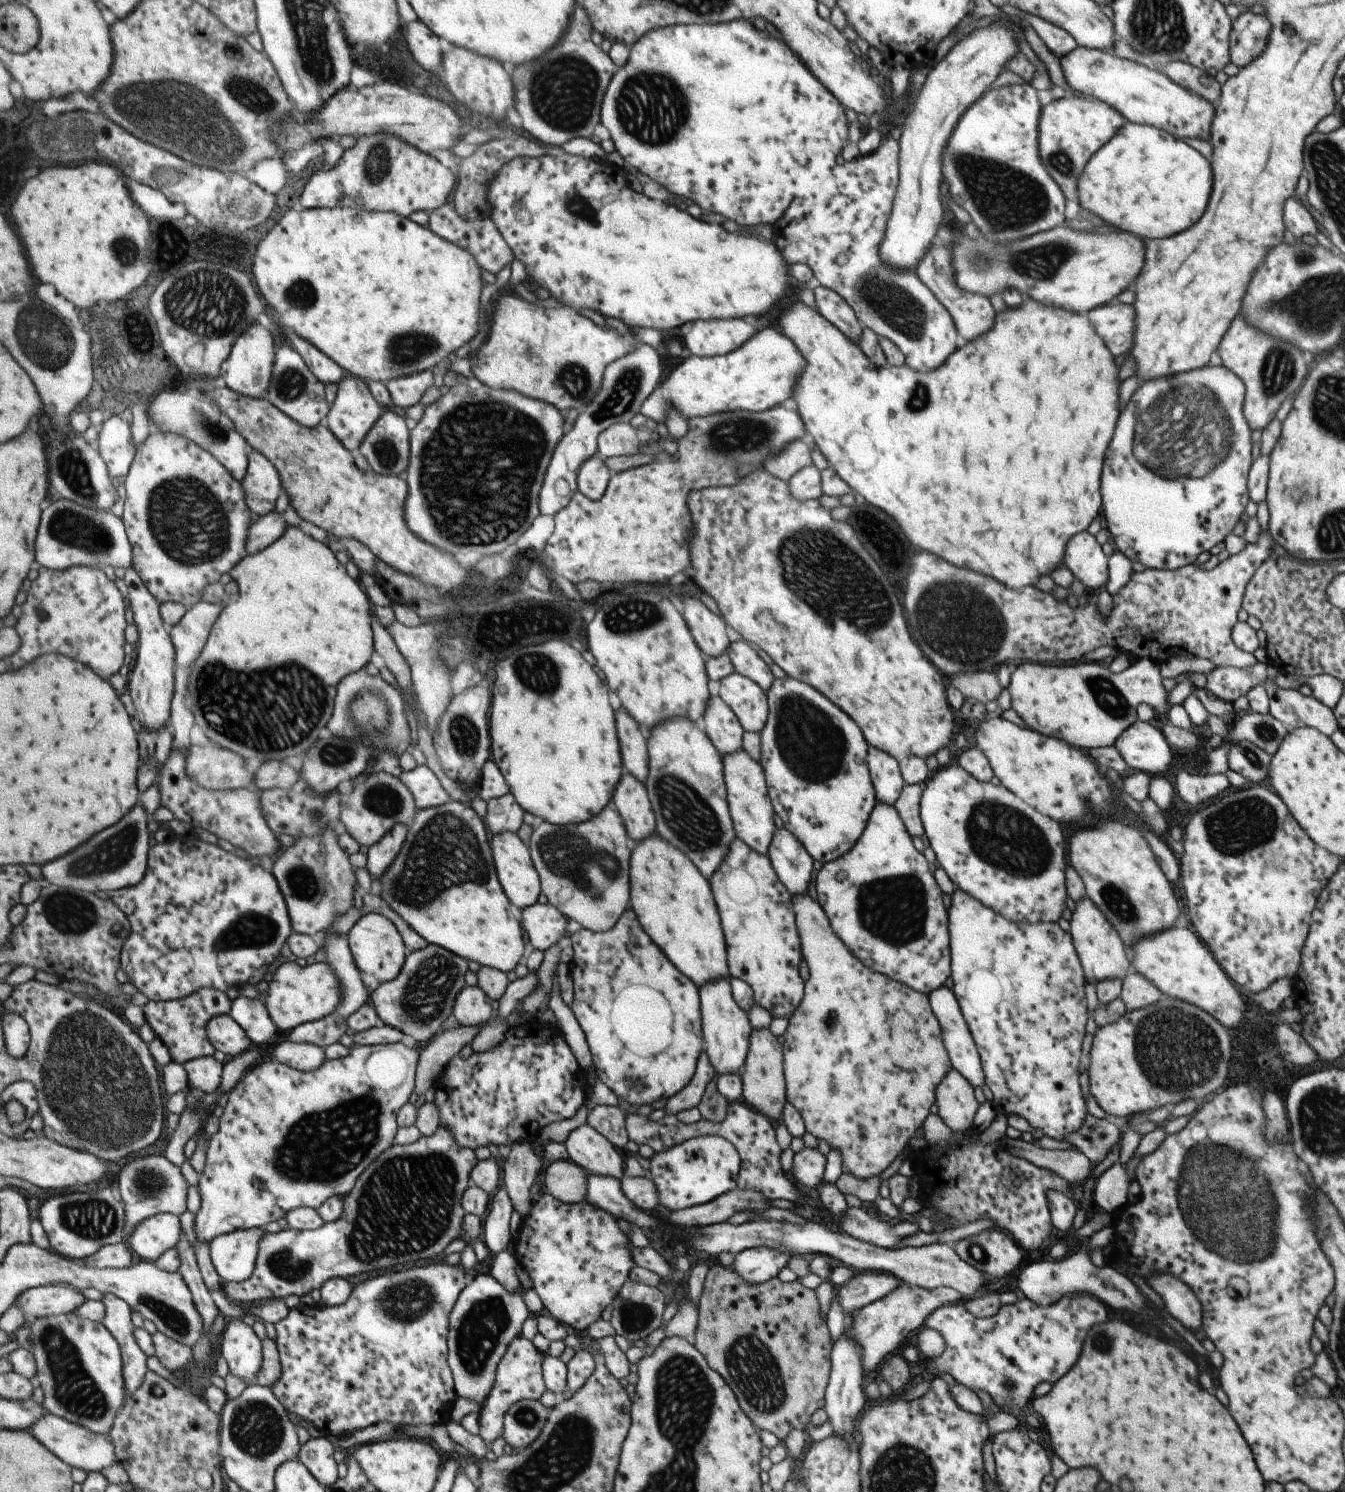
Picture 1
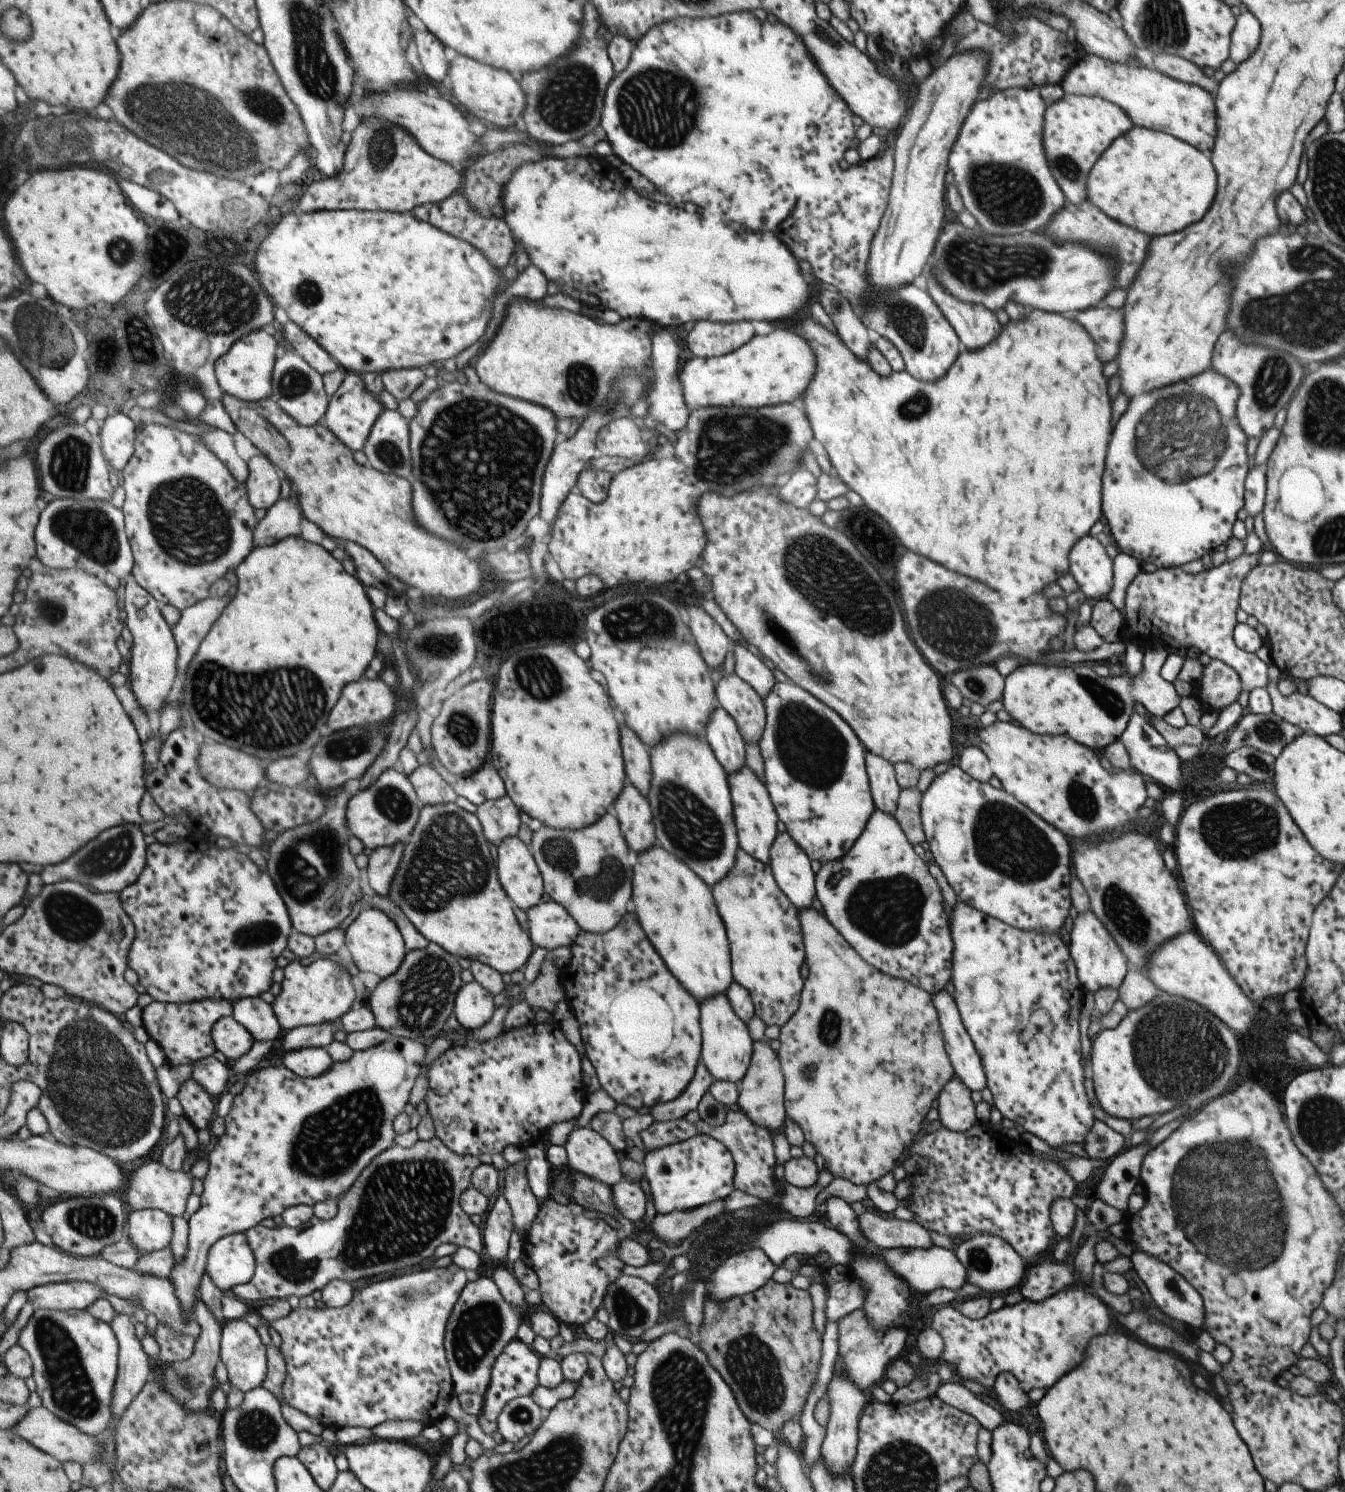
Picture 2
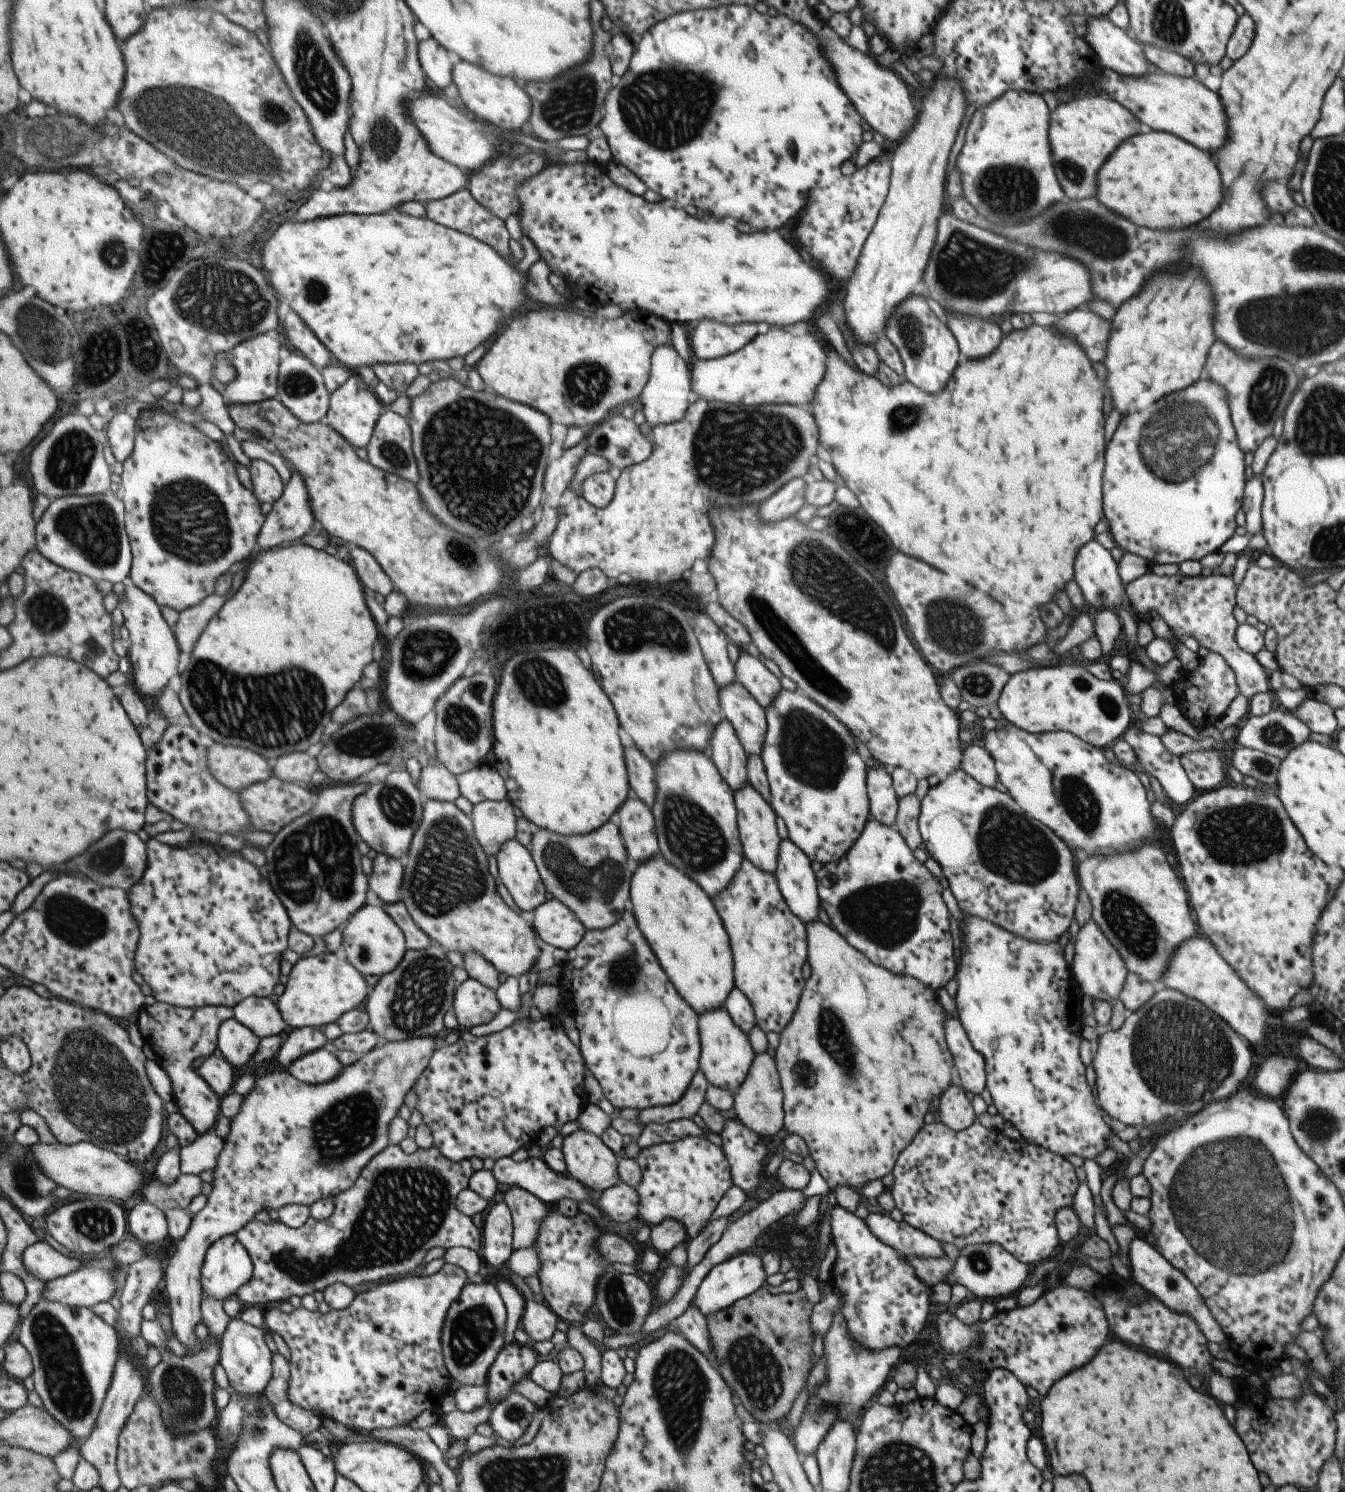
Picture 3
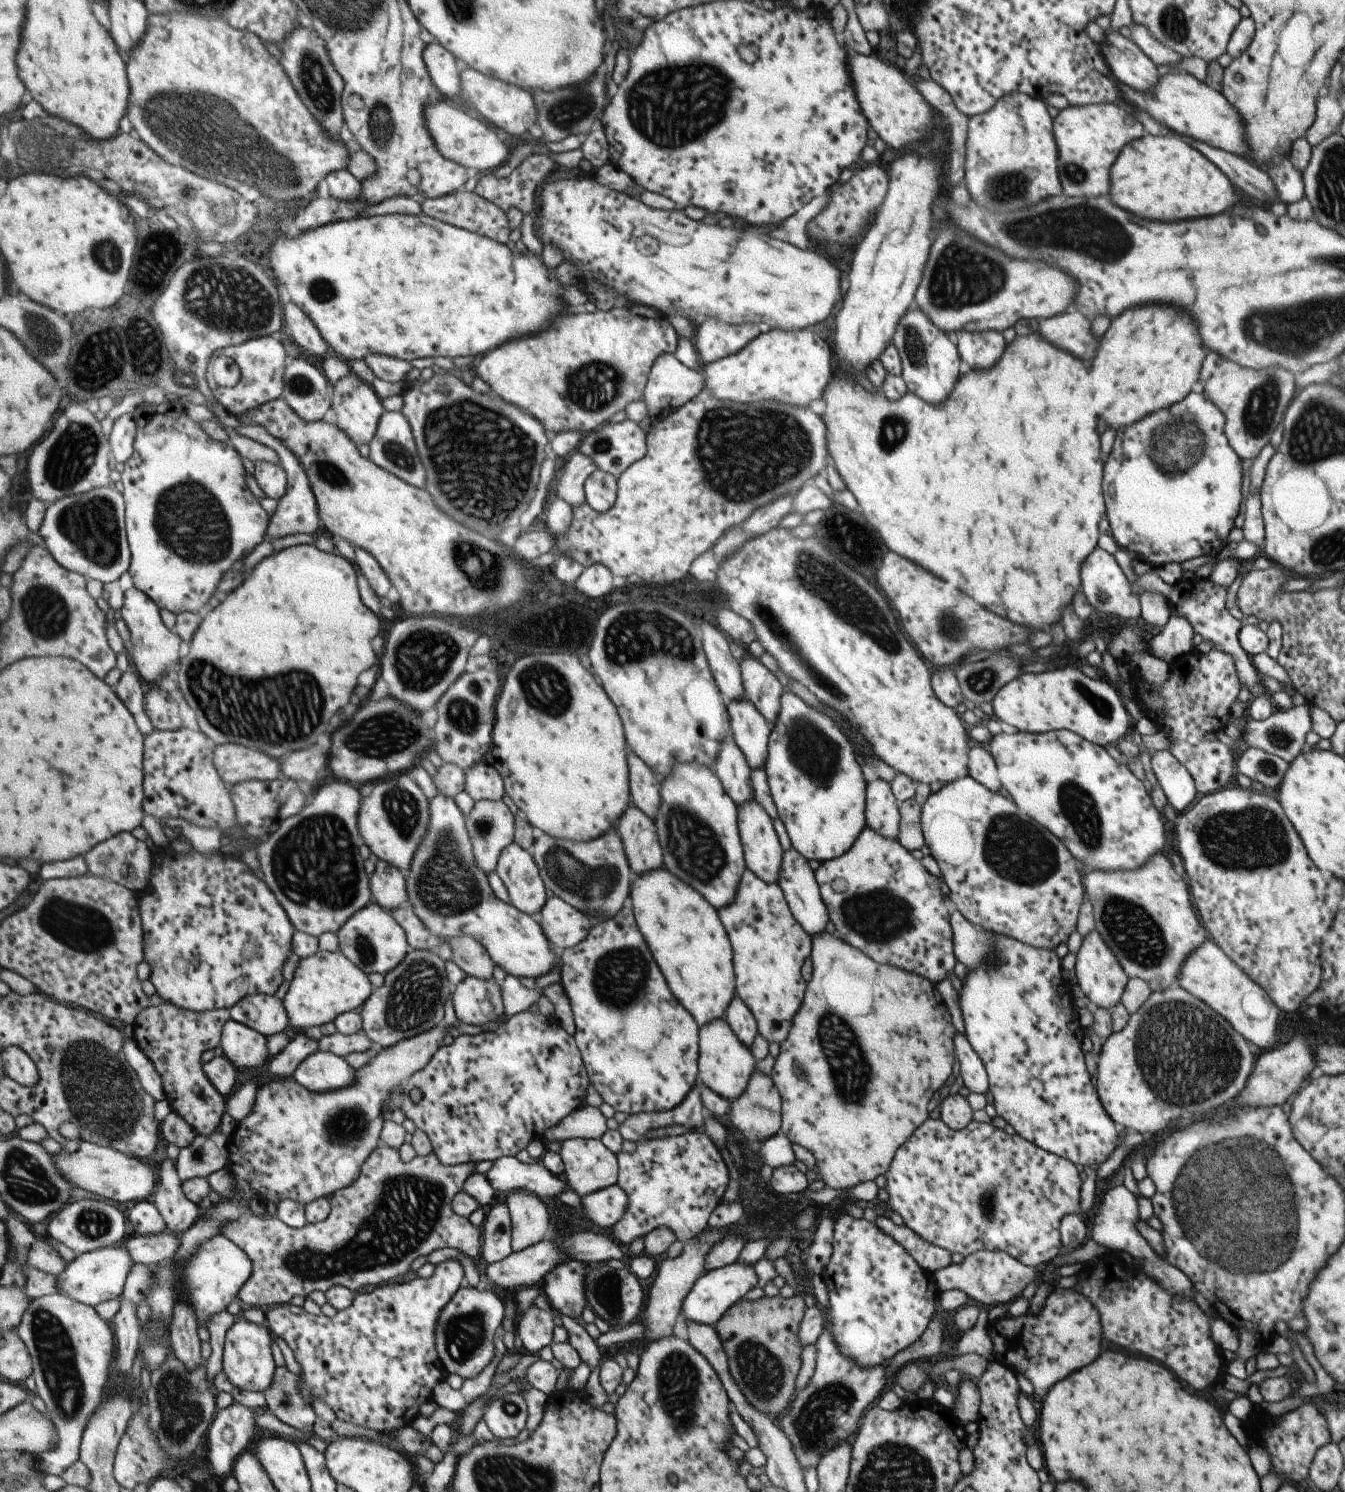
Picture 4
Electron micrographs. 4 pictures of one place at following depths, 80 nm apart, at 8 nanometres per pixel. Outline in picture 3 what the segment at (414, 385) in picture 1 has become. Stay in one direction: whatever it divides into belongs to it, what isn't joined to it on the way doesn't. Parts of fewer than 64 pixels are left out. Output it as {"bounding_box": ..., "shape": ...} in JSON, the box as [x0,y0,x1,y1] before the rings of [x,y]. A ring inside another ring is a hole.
{"bounding_box":[372,363,419,396],"shape":[[[415,363],[375,365],[372,370],[386,386],[396,390],[397,396],[407,394],[407,388],[419,378],[419,365]]]}

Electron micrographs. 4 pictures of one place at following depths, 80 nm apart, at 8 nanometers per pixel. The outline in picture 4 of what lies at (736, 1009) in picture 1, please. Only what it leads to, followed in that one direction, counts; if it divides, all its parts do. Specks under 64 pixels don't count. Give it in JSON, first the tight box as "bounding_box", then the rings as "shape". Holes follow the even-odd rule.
{"bounding_box":[699,1017,756,1101],"shape":[[[724,1017],[716,1018],[710,1024],[703,1025],[699,1037],[699,1080],[705,1087],[709,1087],[720,1097],[733,1101],[747,1086],[751,1071],[756,1061],[751,1051],[741,1042],[729,1028]]]}

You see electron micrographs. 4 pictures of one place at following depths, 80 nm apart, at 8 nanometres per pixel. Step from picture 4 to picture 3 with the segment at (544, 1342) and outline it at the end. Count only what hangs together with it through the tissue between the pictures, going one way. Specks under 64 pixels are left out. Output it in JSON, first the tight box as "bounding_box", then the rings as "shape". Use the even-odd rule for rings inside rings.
{"bounding_box":[502,1262,561,1343],"shape":[[[507,1262],[502,1264],[502,1275],[509,1278],[526,1298],[526,1311],[521,1327],[530,1337],[530,1343],[551,1340],[553,1334],[557,1332],[557,1324],[561,1319],[558,1314],[545,1302],[535,1302],[533,1298],[535,1292],[523,1277],[519,1277],[509,1269]]]}

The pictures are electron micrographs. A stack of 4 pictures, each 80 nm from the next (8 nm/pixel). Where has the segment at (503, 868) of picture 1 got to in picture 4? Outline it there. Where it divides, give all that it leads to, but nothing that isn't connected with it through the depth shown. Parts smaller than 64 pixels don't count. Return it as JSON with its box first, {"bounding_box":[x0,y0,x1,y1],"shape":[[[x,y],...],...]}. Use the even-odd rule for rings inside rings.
{"bounding_box":[496,841,549,917],"shape":[[[513,841],[503,852],[496,873],[508,890],[510,902],[524,913],[537,917],[549,899],[534,855]]]}

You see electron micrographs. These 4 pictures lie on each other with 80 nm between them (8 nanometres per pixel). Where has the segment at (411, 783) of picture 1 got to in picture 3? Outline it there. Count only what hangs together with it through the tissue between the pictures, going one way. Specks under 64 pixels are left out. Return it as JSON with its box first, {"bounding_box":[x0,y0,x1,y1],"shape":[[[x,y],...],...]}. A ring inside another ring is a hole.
{"bounding_box":[417,765,462,803],"shape":[[[426,765],[421,768],[417,782],[426,800],[449,801],[454,803],[462,794],[459,776],[445,765]]]}

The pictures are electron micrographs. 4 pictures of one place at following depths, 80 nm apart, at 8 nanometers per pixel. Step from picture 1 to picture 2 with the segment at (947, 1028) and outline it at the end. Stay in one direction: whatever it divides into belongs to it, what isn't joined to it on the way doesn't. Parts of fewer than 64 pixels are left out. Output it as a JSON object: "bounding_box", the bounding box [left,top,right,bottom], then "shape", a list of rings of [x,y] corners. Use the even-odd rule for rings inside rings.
{"bounding_box":[930,989,986,1091],"shape":[[[945,989],[930,995],[941,1024],[942,1039],[953,1074],[970,1091],[986,1086],[982,1062],[961,1022],[955,1001]]]}

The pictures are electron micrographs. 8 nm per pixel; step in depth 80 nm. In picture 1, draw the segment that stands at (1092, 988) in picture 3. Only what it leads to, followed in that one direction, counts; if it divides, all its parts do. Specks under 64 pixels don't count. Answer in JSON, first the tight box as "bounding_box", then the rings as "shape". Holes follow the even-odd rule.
{"bounding_box":[1068,896,1130,982],"shape":[[[1086,896],[1075,902],[1071,916],[1068,933],[1072,938],[1072,945],[1076,950],[1086,982],[1123,978],[1130,970],[1127,948],[1106,916]]]}

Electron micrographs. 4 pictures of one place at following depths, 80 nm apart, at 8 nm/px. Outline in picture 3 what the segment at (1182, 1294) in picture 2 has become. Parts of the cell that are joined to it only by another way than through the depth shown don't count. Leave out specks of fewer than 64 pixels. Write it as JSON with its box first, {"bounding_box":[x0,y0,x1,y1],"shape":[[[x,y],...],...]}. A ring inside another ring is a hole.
{"bounding_box":[1128,1236,1227,1342],"shape":[[[1137,1236],[1131,1240],[1128,1245],[1128,1260],[1130,1272],[1134,1283],[1140,1285],[1147,1293],[1150,1293],[1165,1308],[1176,1313],[1183,1313],[1196,1322],[1198,1329],[1209,1342],[1226,1342],[1227,1338],[1219,1325],[1210,1315],[1209,1309],[1203,1302],[1201,1295],[1195,1290],[1195,1287],[1177,1270],[1173,1268],[1147,1241],[1139,1239]]]}

